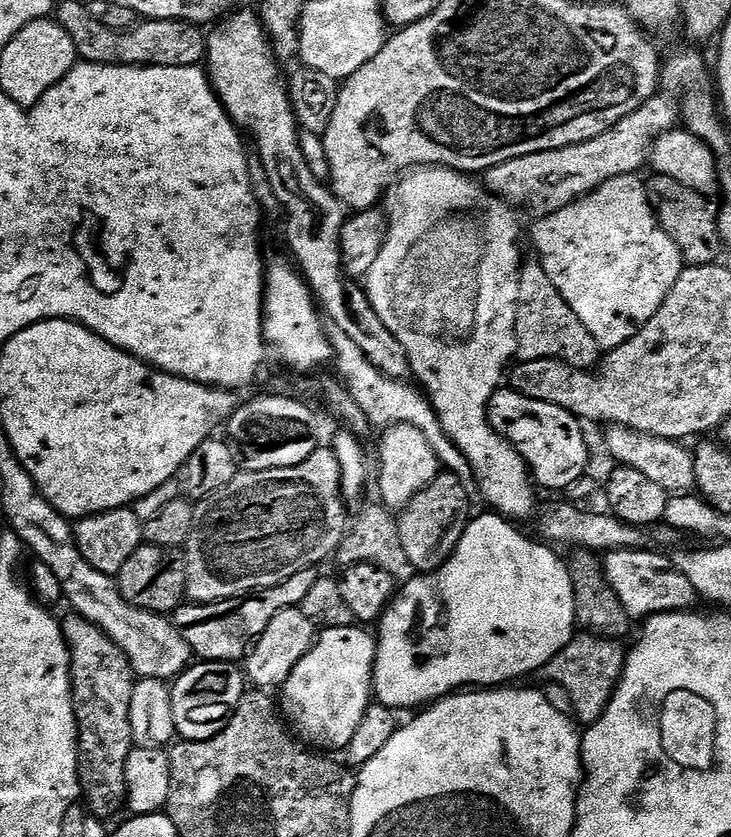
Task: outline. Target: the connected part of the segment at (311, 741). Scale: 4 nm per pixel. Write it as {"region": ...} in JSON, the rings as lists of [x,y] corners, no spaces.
{"region":[[[360,626],[323,629],[313,639],[312,648],[304,655],[302,662],[298,662],[298,666],[294,666],[294,670],[290,670],[290,678],[286,678],[286,682],[282,685],[282,693],[284,692],[282,712],[291,731],[305,745],[316,750],[328,750],[324,748],[342,750],[350,742],[350,738],[354,738],[354,730],[358,730],[358,722],[362,722],[362,714],[366,714],[374,696],[372,668],[376,664],[378,640],[373,633],[371,636],[368,632],[371,631]]]}

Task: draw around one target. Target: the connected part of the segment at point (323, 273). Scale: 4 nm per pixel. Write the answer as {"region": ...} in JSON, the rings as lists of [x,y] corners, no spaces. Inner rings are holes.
{"region":[[[239,9],[219,21],[207,37],[206,71],[225,112],[236,126],[254,136],[258,156],[271,180],[283,211],[288,214],[286,238],[301,275],[307,281],[325,317],[349,335],[367,360],[392,380],[411,377],[409,358],[402,344],[379,318],[363,287],[356,287],[345,273],[341,258],[341,230],[346,210],[331,189],[318,180],[300,146],[300,127],[293,114],[287,83],[278,77],[275,59],[264,25],[255,11]]]}

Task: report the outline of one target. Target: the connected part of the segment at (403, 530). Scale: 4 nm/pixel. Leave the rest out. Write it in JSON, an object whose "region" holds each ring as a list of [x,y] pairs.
{"region":[[[441,471],[432,482],[418,494],[399,513],[396,525],[398,538],[402,538],[404,560],[416,567],[417,573],[433,572],[441,568],[456,548],[456,542],[462,538],[468,525],[468,492],[455,472]]]}

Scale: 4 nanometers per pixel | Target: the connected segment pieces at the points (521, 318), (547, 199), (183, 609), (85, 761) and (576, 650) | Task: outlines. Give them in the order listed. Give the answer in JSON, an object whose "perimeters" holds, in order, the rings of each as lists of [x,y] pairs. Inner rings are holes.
{"perimeters":[[[[539,266],[533,268],[532,276],[524,274],[520,278],[520,291],[522,295],[520,305],[516,307],[515,359],[517,361],[561,360],[575,368],[595,369],[602,356],[602,349],[598,346],[598,342],[594,342],[590,330],[586,330],[586,326],[582,326],[582,322],[578,322],[578,314],[574,314],[574,310],[570,310],[568,303],[558,294],[558,290],[550,282],[546,270]]],[[[663,94],[651,96],[646,103],[638,106],[638,110],[634,110],[634,114],[622,118],[622,122],[598,134],[598,138],[590,142],[514,158],[489,168],[486,187],[489,192],[501,196],[513,206],[533,208],[537,217],[548,216],[574,203],[581,196],[587,196],[608,180],[639,173],[639,168],[649,163],[653,142],[677,127],[680,119],[680,105],[675,99],[671,100]]],[[[316,568],[298,570],[298,574],[290,574],[282,582],[269,588],[261,588],[259,592],[235,596],[229,600],[219,600],[213,604],[193,604],[185,602],[171,613],[172,625],[182,634],[182,638],[190,646],[190,650],[201,661],[226,660],[240,662],[253,643],[274,622],[274,614],[282,614],[287,608],[299,608],[302,598],[306,598],[318,579]]],[[[68,614],[62,620],[62,640],[68,646],[70,665],[70,706],[76,715],[78,737],[78,788],[87,811],[96,818],[109,818],[125,807],[128,798],[126,786],[126,758],[133,750],[130,730],[130,698],[134,673],[126,654],[98,626],[86,618]]],[[[576,634],[558,655],[550,658],[546,669],[547,679],[562,686],[570,694],[575,719],[581,725],[592,724],[606,710],[610,698],[624,672],[626,648],[619,639],[595,634]],[[584,635],[584,636],[580,636]]]]}

